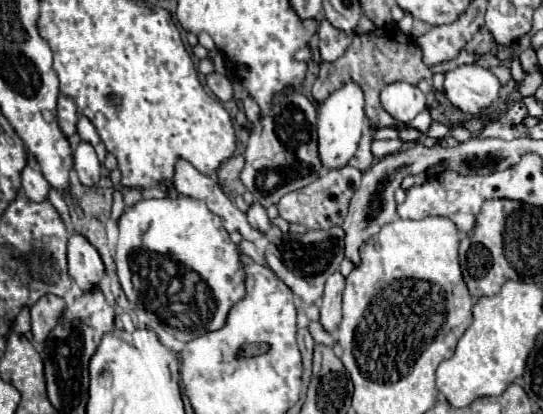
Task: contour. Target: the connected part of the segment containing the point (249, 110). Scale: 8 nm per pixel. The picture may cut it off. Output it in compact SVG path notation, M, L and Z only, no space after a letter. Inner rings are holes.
M249 96L243 98L243 106L245 106L245 116L247 116L247 122L243 124L243 128L251 130L255 126L255 122L259 120L259 106L257 102L253 102Z

